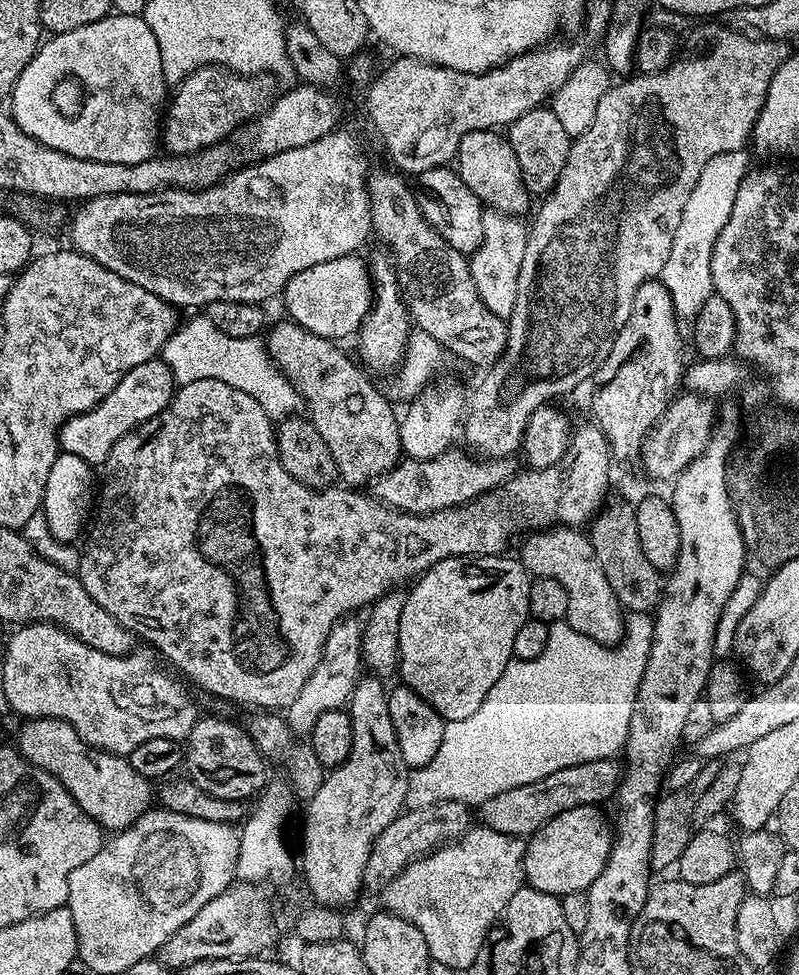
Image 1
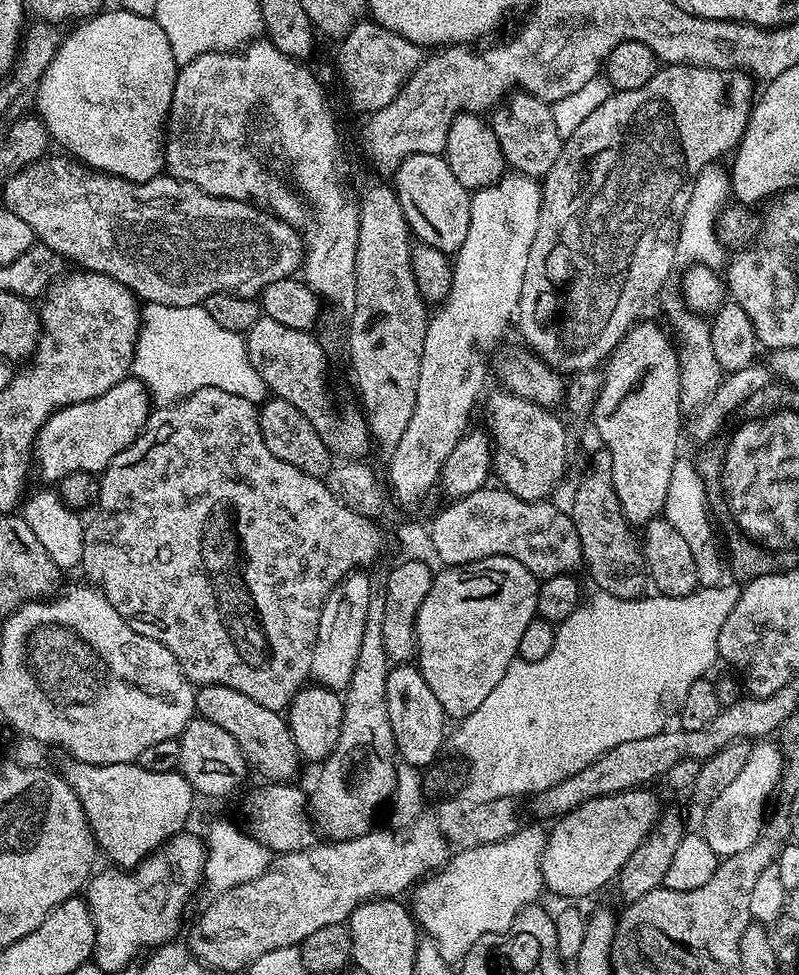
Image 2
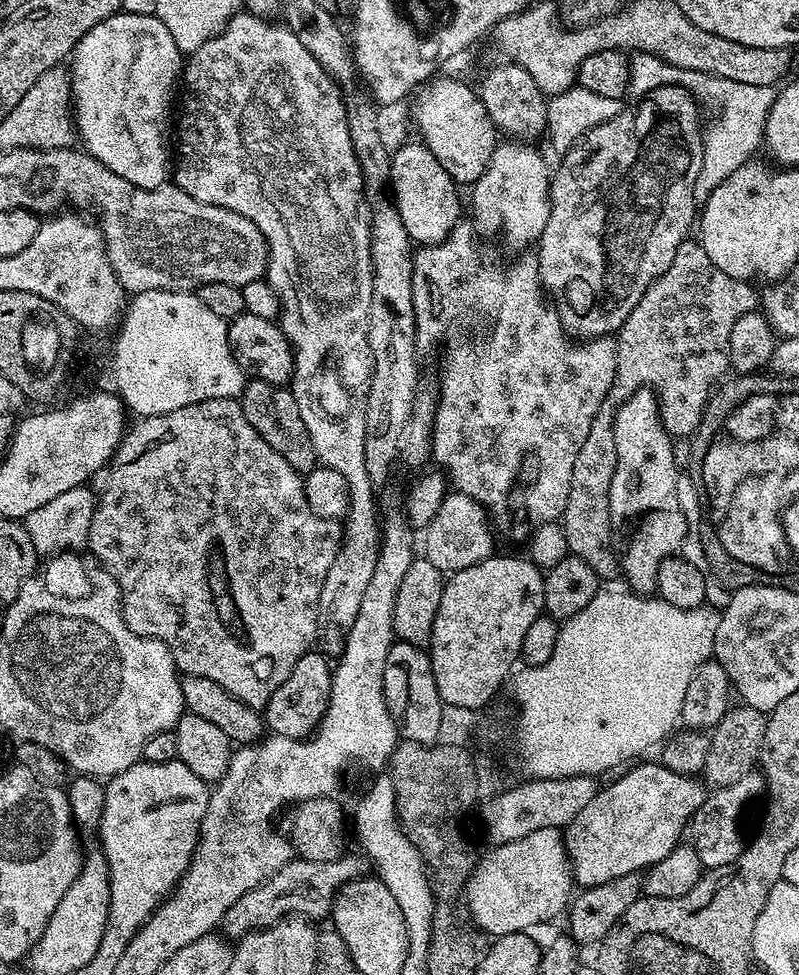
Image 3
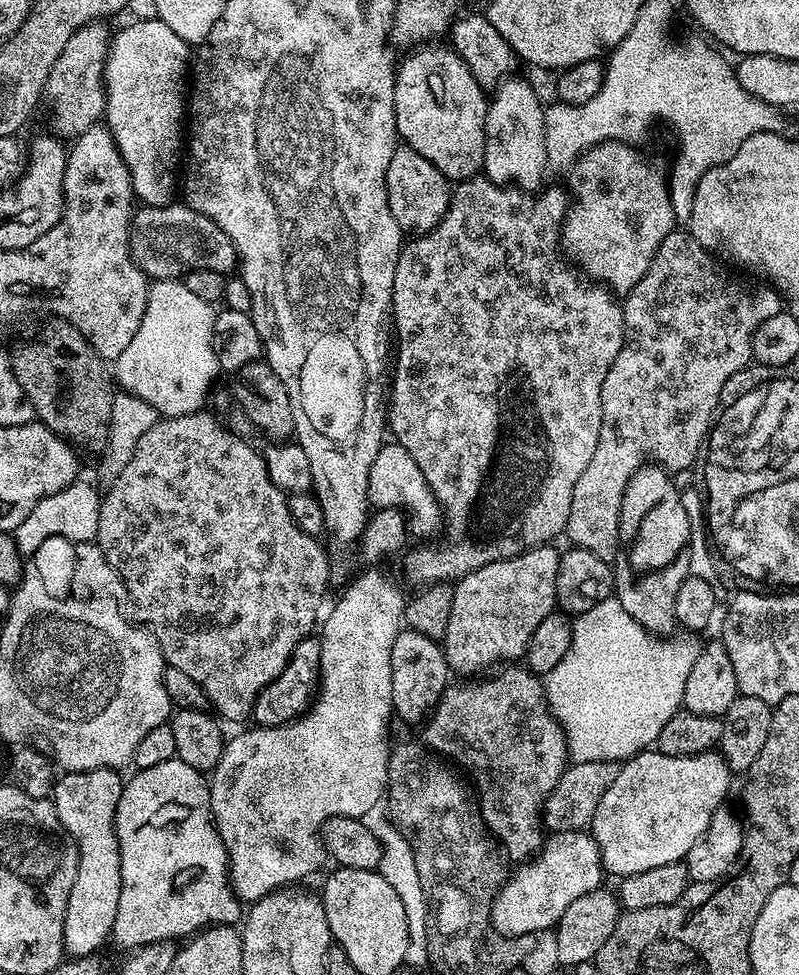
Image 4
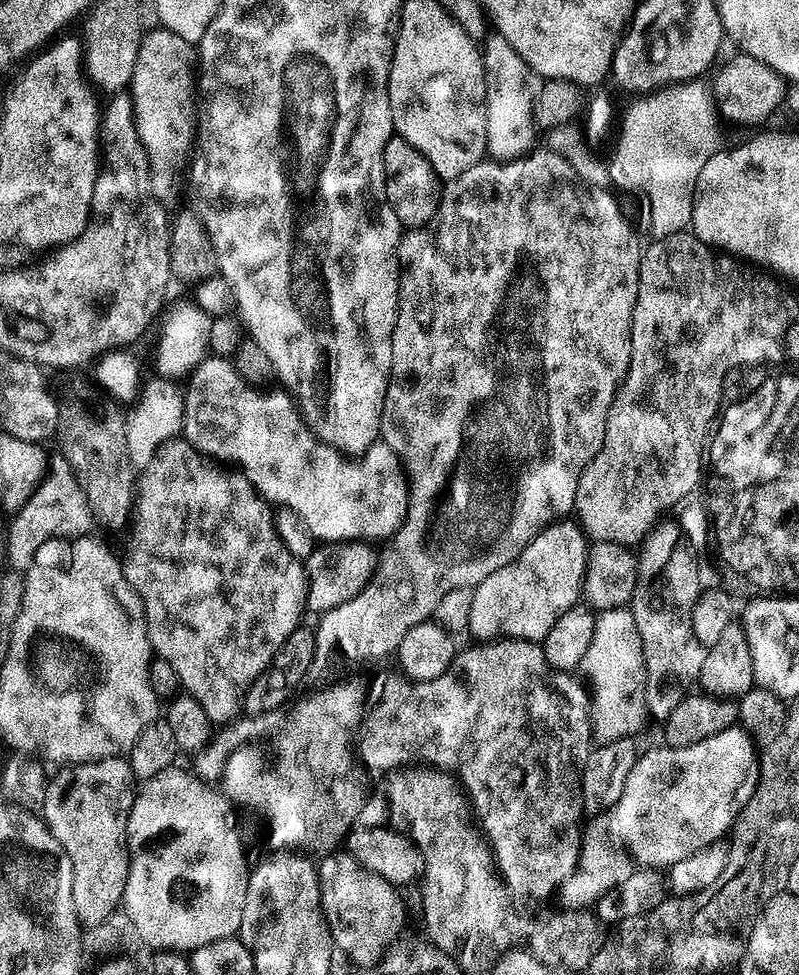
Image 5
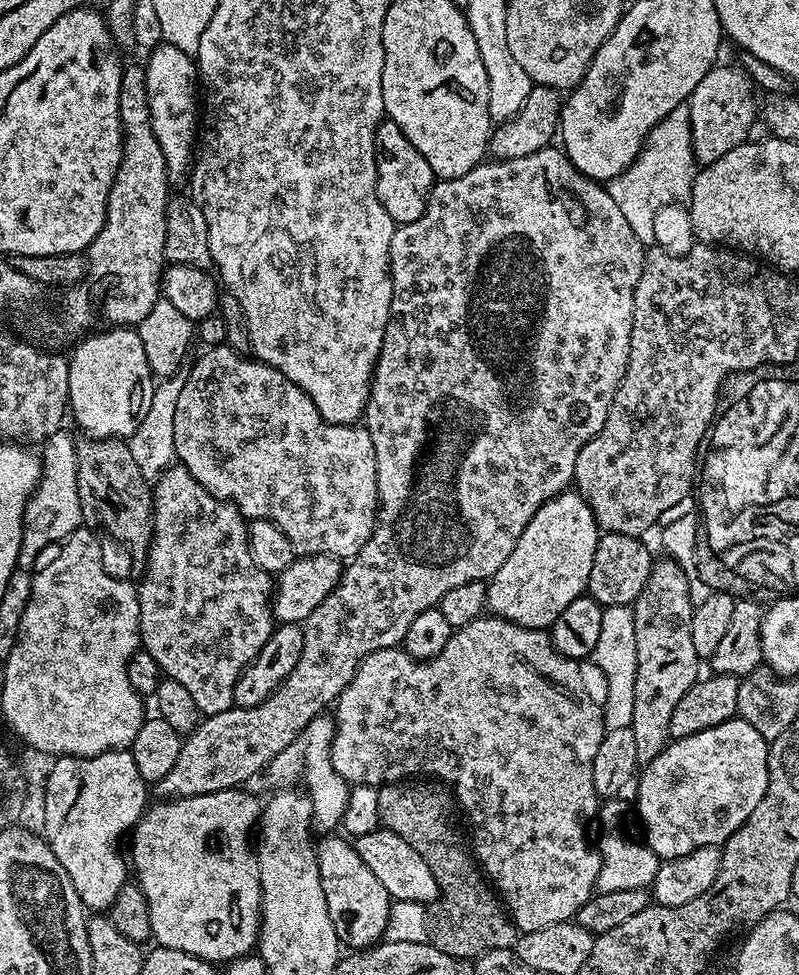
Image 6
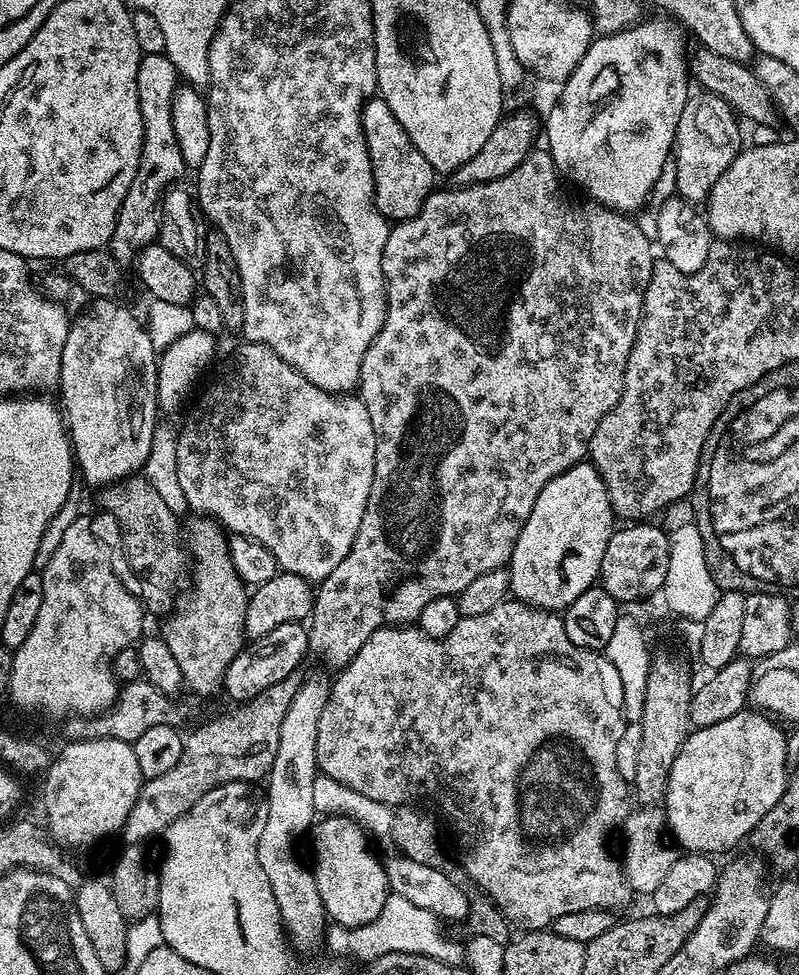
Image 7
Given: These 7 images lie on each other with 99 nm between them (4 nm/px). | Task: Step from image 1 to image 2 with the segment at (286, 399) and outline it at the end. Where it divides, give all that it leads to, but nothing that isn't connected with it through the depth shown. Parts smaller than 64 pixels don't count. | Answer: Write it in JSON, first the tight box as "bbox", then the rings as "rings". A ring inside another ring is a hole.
{"bbox":[130,303,270,406],"rings":[[[145,303],[130,372],[147,386],[151,403],[156,406],[176,404],[194,394],[194,390],[203,388],[226,390],[257,406],[270,396],[266,382],[262,382],[262,374],[250,364],[245,337],[218,326],[218,322],[214,322],[199,304],[166,306]]]}

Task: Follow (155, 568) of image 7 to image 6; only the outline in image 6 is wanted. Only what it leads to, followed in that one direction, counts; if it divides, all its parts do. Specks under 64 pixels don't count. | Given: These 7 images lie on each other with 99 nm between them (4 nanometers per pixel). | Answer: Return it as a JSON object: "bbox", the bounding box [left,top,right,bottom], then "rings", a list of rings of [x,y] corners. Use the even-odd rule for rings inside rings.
{"bbox":[76,439,152,562],"rings":[[[123,439],[76,440],[76,481],[78,498],[89,517],[104,523],[104,528],[120,544],[125,544],[132,551],[132,556],[139,562],[147,561],[148,548],[152,544],[152,489],[150,480],[143,476],[134,462],[129,445]]]}

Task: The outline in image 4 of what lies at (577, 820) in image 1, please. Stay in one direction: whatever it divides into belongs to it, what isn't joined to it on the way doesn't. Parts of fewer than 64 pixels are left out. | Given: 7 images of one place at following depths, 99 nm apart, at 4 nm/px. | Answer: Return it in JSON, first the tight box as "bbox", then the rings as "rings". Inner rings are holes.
{"bbox":[590,750,734,878],"rings":[[[645,750],[636,753],[631,760],[623,761],[619,765],[614,782],[610,782],[610,790],[606,790],[606,794],[602,794],[602,802],[598,802],[598,810],[594,810],[594,818],[590,825],[590,835],[592,841],[600,847],[600,861],[604,864],[605,873],[612,875],[613,872],[616,878],[623,878],[638,874],[642,870],[650,870],[650,866],[666,866],[666,862],[683,861],[684,857],[688,855],[690,846],[694,846],[694,842],[704,833],[710,818],[727,801],[724,799],[728,796],[728,787],[731,786],[732,779],[734,779],[732,769],[728,767],[723,756],[716,750],[693,756],[671,756],[655,750]]]}

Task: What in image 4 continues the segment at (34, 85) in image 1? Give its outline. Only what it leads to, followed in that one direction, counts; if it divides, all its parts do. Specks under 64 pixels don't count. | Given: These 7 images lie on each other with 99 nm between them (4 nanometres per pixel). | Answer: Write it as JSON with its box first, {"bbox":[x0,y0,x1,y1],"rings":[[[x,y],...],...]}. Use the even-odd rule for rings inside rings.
{"bbox":[104,18,190,208],"rings":[[[158,18],[155,20],[132,20],[121,30],[120,33],[113,35],[110,40],[108,50],[108,60],[104,63],[104,94],[106,97],[106,123],[108,129],[112,132],[112,137],[116,143],[117,150],[122,154],[122,158],[126,162],[126,166],[130,170],[130,178],[132,179],[132,190],[135,199],[141,205],[149,208],[157,208],[158,206],[166,206],[173,203],[175,194],[178,192],[178,169],[182,164],[182,129],[186,124],[186,89],[190,84],[190,45],[182,38],[178,38],[178,34],[174,34],[174,30],[170,30],[170,26],[166,26]]]}

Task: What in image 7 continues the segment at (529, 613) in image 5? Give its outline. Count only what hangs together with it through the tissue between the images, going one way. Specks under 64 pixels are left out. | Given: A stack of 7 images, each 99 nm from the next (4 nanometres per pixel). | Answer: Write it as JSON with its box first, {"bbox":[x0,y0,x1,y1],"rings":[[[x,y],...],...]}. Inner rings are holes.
{"bbox":[506,462,614,613],"rings":[[[590,462],[575,464],[550,478],[550,482],[542,486],[542,494],[538,494],[538,502],[534,502],[534,510],[530,518],[526,518],[526,526],[522,526],[522,534],[518,534],[512,559],[506,565],[510,574],[511,595],[532,608],[545,608],[548,612],[559,613],[571,606],[578,594],[597,583],[602,554],[606,554],[606,546],[614,531],[612,520],[614,513],[608,491],[598,470]]]}

